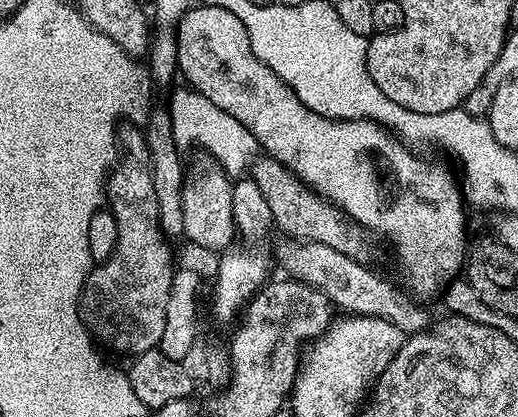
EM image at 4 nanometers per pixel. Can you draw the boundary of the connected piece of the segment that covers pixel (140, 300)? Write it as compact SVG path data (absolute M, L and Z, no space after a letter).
M126 129L130 130L120 134L124 153L115 161L114 169L106 179L108 209L116 220L118 233L116 248L112 256L97 263L86 278L80 313L87 330L99 343L102 341L118 354L137 356L157 350L160 336L164 336L164 319L168 313L168 296L176 263L168 237L161 228L146 139L141 129Z

